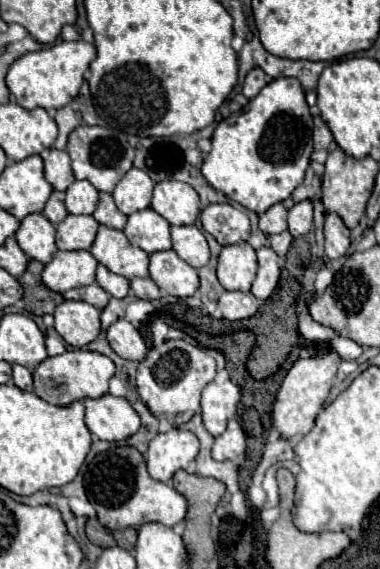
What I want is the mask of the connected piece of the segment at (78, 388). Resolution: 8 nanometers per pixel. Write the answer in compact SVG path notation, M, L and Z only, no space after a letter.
M46 329L46 349L50 355L56 355L56 357L44 359L34 371L34 393L40 399L52 405L70 405L72 401L80 401L86 397L102 397L104 393L108 393L108 381L116 369L112 359L108 359L102 353L88 351L88 349L68 349L66 351L64 339L58 333L48 331L48 329Z

